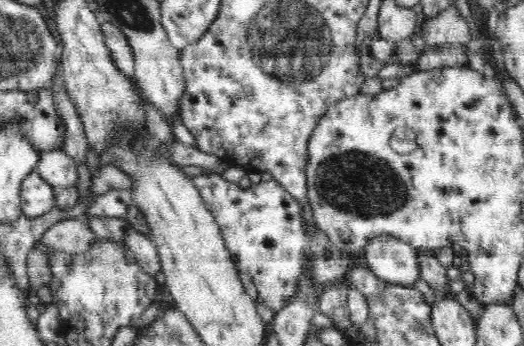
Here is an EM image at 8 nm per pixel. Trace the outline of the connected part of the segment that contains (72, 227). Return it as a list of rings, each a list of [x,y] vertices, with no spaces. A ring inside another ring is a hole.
[[[84,215],[74,220],[56,222],[41,238],[51,252],[66,254],[83,253],[96,240],[98,238],[87,225],[87,218]]]

